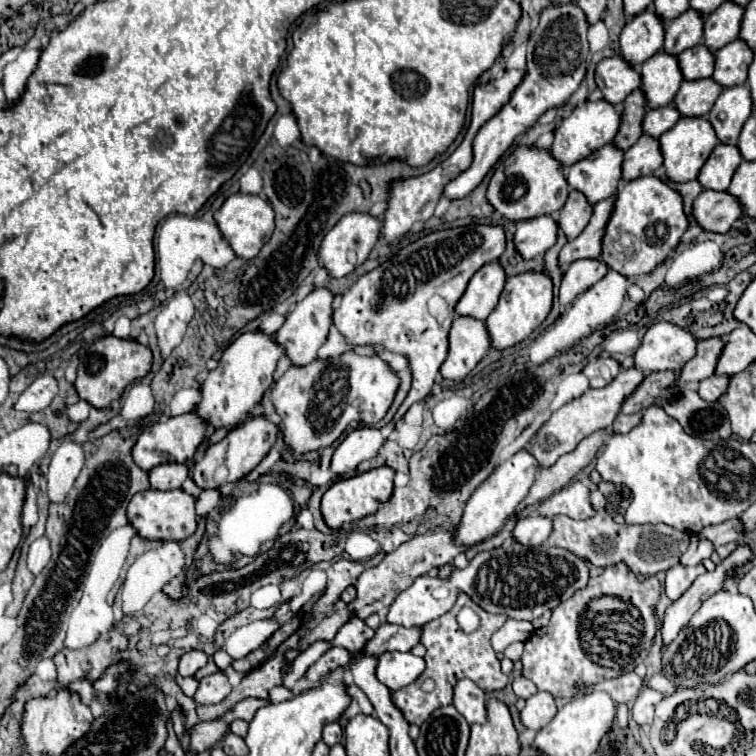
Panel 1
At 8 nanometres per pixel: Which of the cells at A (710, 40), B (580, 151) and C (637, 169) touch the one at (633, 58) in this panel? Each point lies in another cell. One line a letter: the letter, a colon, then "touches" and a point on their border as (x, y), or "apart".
A: apart
B: apart
C: apart

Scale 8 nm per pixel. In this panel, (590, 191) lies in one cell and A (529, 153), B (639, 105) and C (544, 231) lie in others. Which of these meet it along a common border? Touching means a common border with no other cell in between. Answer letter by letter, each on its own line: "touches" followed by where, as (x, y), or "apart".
A: touches (566, 180)
B: touches (615, 149)
C: apart

